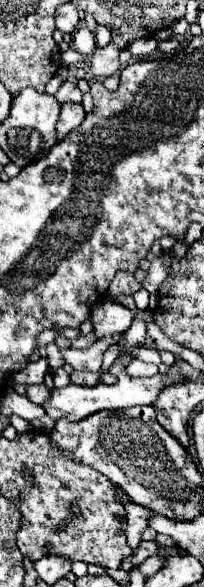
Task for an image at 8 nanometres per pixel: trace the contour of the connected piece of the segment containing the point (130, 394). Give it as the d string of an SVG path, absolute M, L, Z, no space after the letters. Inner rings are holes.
M169 367L167 375L155 375L151 379L133 379L129 375L121 375L119 383L113 385L95 385L95 387L81 387L81 385L67 385L63 389L53 389L49 399L41 403L45 413L57 421L57 419L69 419L69 421L81 421L97 411L109 411L109 409L125 409L135 405L153 405L159 393L165 389L165 383L177 383L183 381L175 367Z

